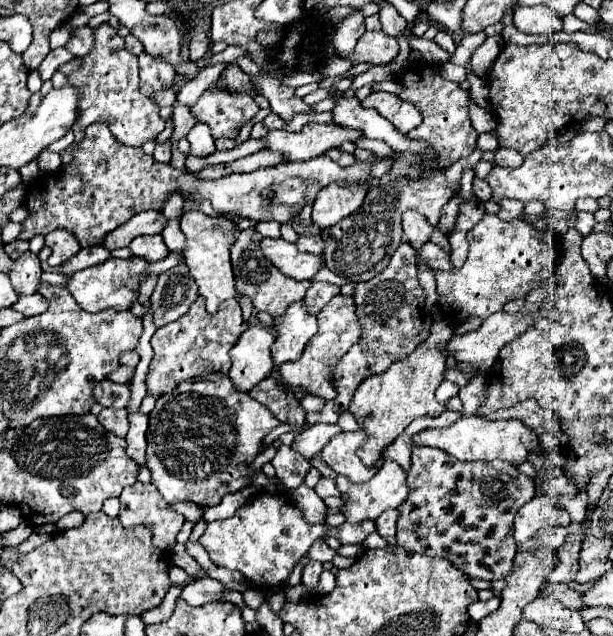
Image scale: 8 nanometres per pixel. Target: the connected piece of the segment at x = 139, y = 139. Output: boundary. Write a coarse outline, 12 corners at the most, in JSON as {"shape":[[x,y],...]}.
{"shape":[[110,24],[70,80],[82,92],[76,138],[106,120],[116,140],[142,146],[164,130],[140,94],[136,54]]}

